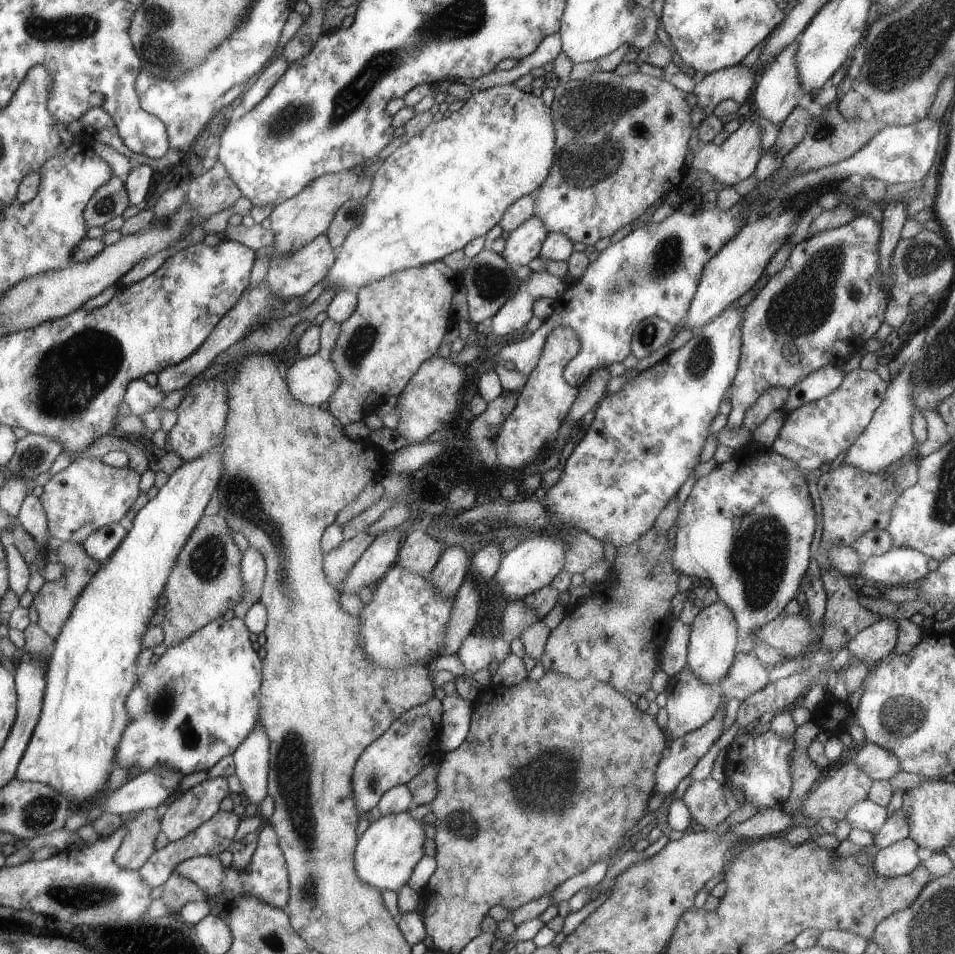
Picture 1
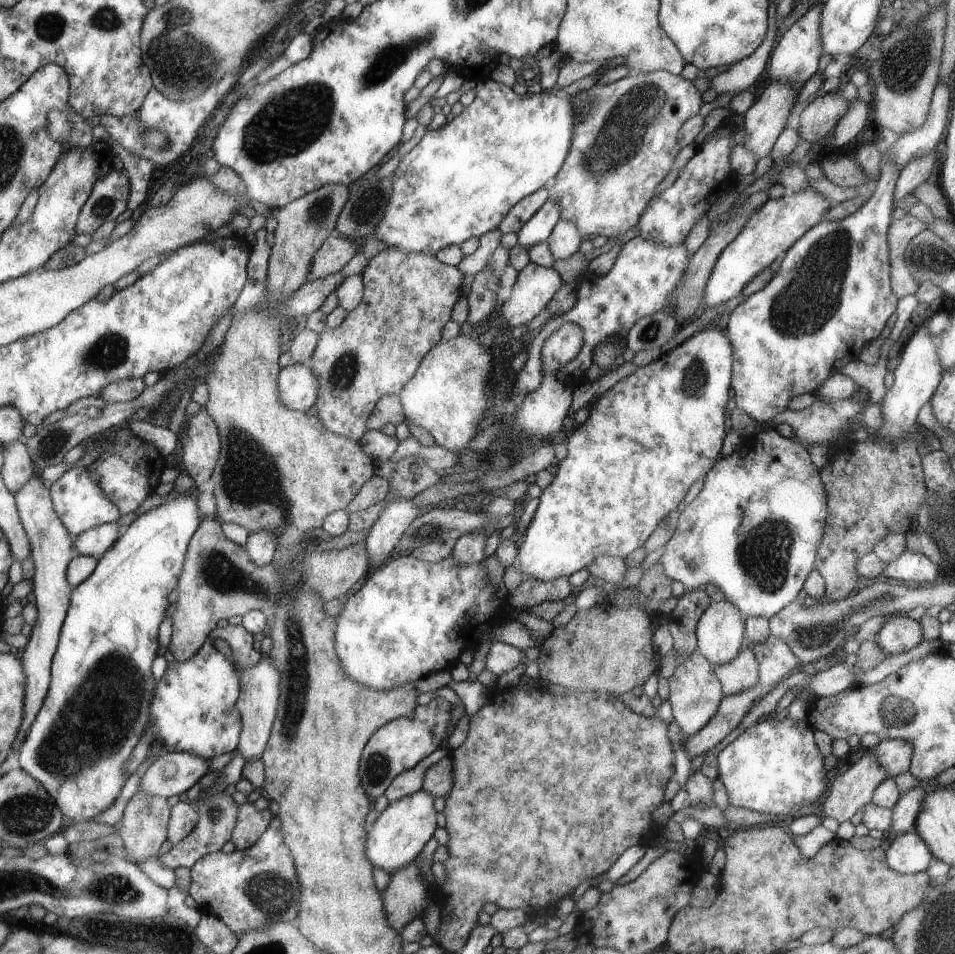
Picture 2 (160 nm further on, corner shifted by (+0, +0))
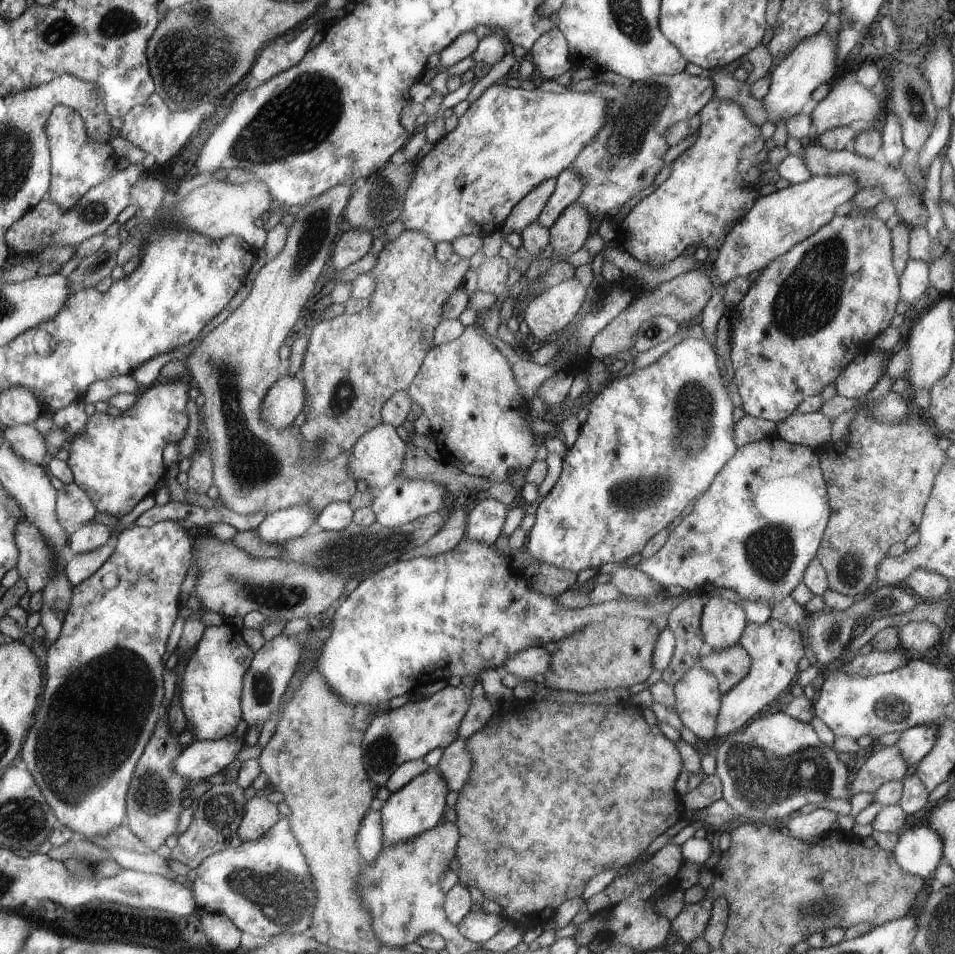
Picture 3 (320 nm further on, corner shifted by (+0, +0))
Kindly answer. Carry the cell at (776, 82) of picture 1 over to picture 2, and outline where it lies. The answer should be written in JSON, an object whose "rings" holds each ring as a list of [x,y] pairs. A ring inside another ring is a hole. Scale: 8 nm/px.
{"rings":[[[817,3],[798,19],[782,36],[772,49],[768,61],[768,72],[772,81],[788,81],[798,90],[818,72],[818,61],[823,56],[823,42],[820,34],[823,4]]]}

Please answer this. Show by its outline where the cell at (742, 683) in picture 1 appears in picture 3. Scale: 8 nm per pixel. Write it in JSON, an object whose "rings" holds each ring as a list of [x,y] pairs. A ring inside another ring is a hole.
{"rings":[[[738,643],[725,649],[712,649],[699,657],[697,664],[716,677],[721,695],[734,689],[747,676],[752,666],[751,655]]]}

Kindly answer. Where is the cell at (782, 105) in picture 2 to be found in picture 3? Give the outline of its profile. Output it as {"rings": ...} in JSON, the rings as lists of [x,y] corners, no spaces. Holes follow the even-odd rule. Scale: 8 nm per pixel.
{"rings":[[[828,32],[816,33],[800,41],[787,57],[780,60],[770,74],[770,90],[763,98],[768,121],[775,123],[780,118],[786,121],[789,116],[800,113],[820,84],[837,80],[834,75],[840,66],[836,57],[837,42],[838,37],[832,37]]]}

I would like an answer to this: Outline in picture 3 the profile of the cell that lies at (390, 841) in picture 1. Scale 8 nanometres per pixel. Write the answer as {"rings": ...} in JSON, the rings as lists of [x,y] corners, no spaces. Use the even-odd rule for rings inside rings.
{"rings":[[[430,767],[423,775],[417,776],[406,786],[393,792],[385,801],[382,812],[383,844],[384,846],[411,841],[411,838],[434,829],[446,812],[446,794],[450,792],[445,778],[438,767]]]}

